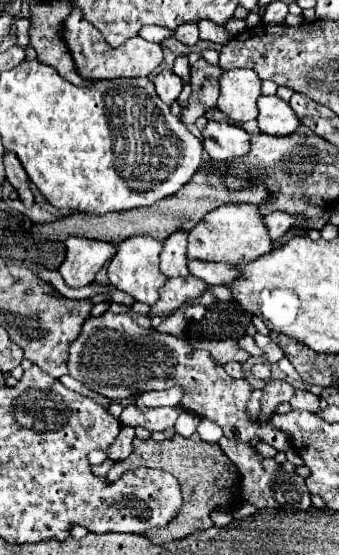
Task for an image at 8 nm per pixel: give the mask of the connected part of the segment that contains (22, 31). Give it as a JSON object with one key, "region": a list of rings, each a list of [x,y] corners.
{"region":[[[19,18],[17,20],[17,44],[27,46],[29,44],[29,32],[31,32],[31,20]]]}

